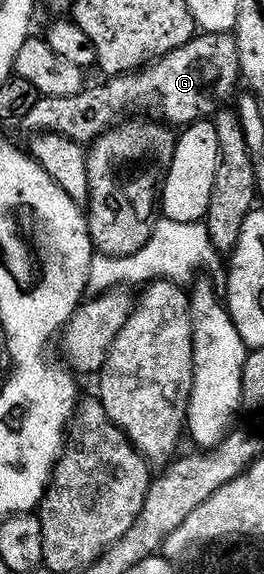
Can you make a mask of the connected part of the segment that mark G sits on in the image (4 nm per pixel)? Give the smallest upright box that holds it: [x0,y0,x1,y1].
[22,32,241,144]

